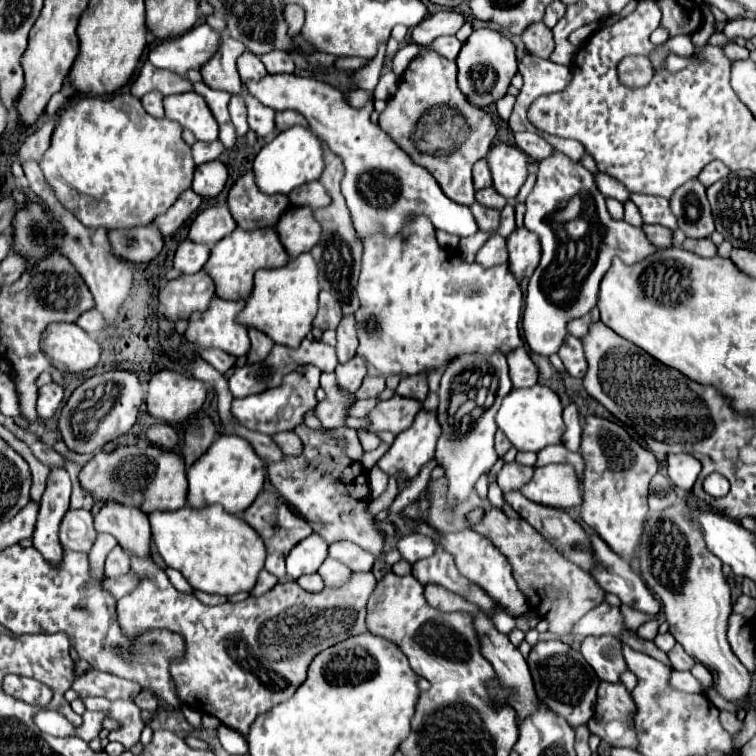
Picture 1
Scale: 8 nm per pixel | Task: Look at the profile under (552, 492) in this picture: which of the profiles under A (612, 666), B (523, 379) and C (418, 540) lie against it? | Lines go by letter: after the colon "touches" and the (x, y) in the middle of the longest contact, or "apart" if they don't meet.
A: apart
B: apart
C: apart

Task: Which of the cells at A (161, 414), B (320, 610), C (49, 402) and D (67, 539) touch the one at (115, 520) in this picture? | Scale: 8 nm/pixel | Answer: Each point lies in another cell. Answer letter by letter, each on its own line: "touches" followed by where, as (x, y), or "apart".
A: apart
B: touches (138, 557)
C: apart
D: touches (94, 525)

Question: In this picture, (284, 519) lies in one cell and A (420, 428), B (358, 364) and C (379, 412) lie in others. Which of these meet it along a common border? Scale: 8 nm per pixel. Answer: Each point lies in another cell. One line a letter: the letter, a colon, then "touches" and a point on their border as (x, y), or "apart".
A: apart
B: apart
C: apart

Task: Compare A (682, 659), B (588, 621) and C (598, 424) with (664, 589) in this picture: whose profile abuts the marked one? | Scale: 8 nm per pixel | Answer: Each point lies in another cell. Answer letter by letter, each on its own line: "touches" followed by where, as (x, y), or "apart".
A: touches (687, 652)
B: apart
C: touches (641, 535)

